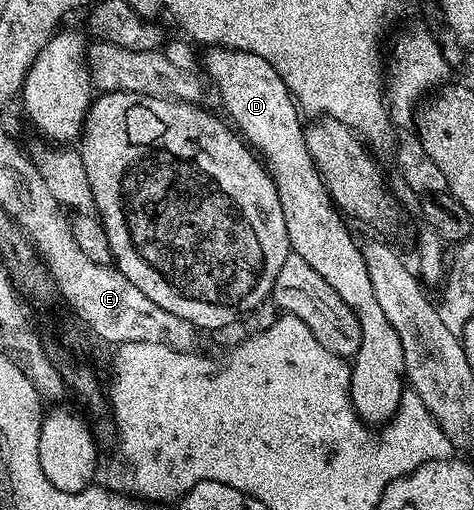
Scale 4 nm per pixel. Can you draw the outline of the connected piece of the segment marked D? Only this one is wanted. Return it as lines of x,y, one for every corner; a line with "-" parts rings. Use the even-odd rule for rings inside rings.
207,46
205,51
206,56
202,59
203,65
206,66
205,78
207,80
210,78
218,86
218,95
222,98
227,113
230,114
229,122
237,128
247,144
265,160
273,174
276,193
280,197
280,209
284,209
284,229
288,229
291,252
299,254
312,269
316,269
359,319
362,340
357,355
352,359
350,399
353,400
356,413
362,418
363,423
385,425
397,413
402,403
406,374
404,345
400,345
400,337
396,337
396,329
392,329
388,317
384,317
384,309
380,309
376,301
376,292
372,289
372,277
368,277
368,269
364,263
359,240
354,240
353,233
346,228
347,220
335,206
334,200
330,197
330,190
326,188
326,182
322,180
317,165
308,153
300,108
294,96
290,94
288,85
284,85
280,73
276,73
274,66
264,57
256,57
256,53
237,51
231,47

